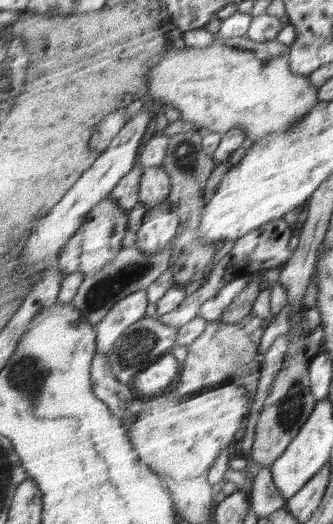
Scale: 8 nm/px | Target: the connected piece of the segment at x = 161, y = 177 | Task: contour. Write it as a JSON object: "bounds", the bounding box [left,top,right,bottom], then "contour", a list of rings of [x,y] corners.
{"bounds":[141,166,174,209],"contour":[[[162,166],[146,167],[143,176],[141,203],[149,209],[156,208],[172,196],[174,183],[170,173]]]}

